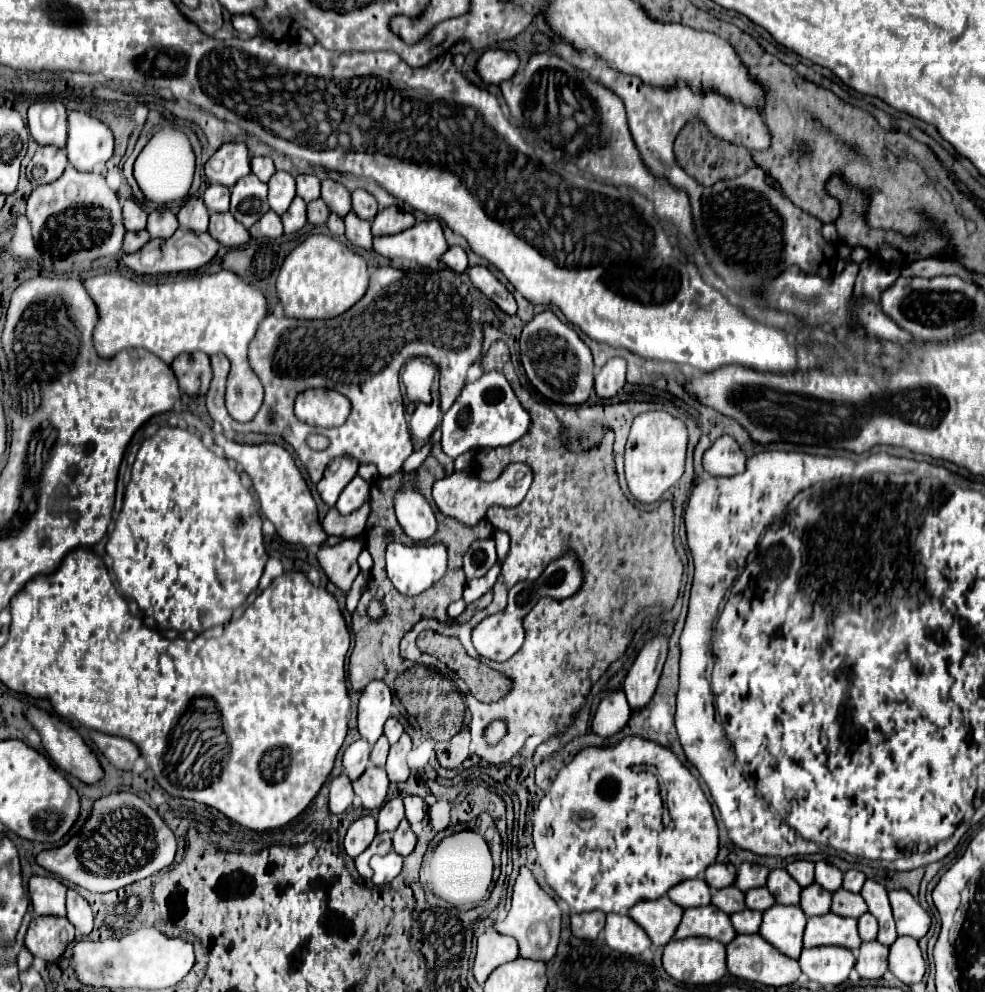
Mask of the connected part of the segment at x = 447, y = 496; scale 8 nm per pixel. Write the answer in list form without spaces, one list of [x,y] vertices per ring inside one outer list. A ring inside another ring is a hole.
[[[510,464],[496,482],[484,482],[472,470],[462,470],[454,472],[448,478],[436,480],[432,486],[432,498],[442,514],[452,516],[464,524],[476,524],[480,522],[480,518],[486,516],[486,510],[490,506],[516,507],[524,500],[530,484],[532,484],[532,472],[524,464]]]

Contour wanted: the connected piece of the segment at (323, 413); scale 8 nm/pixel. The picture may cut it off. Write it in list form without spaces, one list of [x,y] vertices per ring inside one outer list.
[[[308,388],[296,398],[296,416],[310,426],[342,426],[350,416],[350,400],[333,389]]]

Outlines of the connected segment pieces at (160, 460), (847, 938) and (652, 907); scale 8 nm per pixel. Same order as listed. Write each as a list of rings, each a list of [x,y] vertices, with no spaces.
[[[164,426],[152,438],[148,438],[140,446],[140,450],[136,454],[136,462],[132,466],[132,478],[130,478],[130,484],[126,486],[126,492],[124,492],[124,506],[122,506],[122,510],[118,514],[118,520],[114,524],[114,530],[108,534],[106,554],[112,558],[112,568],[114,568],[114,574],[118,578],[118,584],[120,584],[122,594],[134,598],[136,604],[138,604],[138,608],[146,616],[154,618],[158,622],[158,626],[162,626],[162,628],[172,628],[176,632],[192,630],[192,632],[200,634],[200,632],[204,632],[204,630],[208,630],[212,626],[226,624],[226,622],[230,621],[230,616],[233,615],[234,610],[238,606],[242,606],[242,602],[246,600],[246,596],[258,588],[258,580],[260,580],[260,576],[264,572],[264,564],[268,560],[266,550],[264,550],[264,538],[262,538],[262,530],[260,528],[262,528],[260,512],[256,510],[256,504],[254,504],[252,496],[242,486],[240,476],[228,464],[228,460],[216,456],[210,448],[206,448],[202,444],[200,436],[196,436],[194,432],[188,432],[184,428]]]
[[[824,914],[824,916],[812,916],[808,918],[806,930],[804,930],[804,948],[814,946],[846,946],[846,948],[858,948],[860,936],[856,930],[856,920],[852,918],[840,918],[838,914]]]
[[[668,896],[658,900],[640,900],[628,910],[628,916],[644,928],[654,946],[664,946],[672,940],[676,922],[680,922],[680,914],[682,908],[670,902]]]

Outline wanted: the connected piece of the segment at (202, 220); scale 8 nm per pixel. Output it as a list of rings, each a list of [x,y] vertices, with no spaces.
[[[190,198],[178,212],[178,224],[184,230],[192,232],[206,232],[208,230],[208,208],[204,206],[202,198]]]

